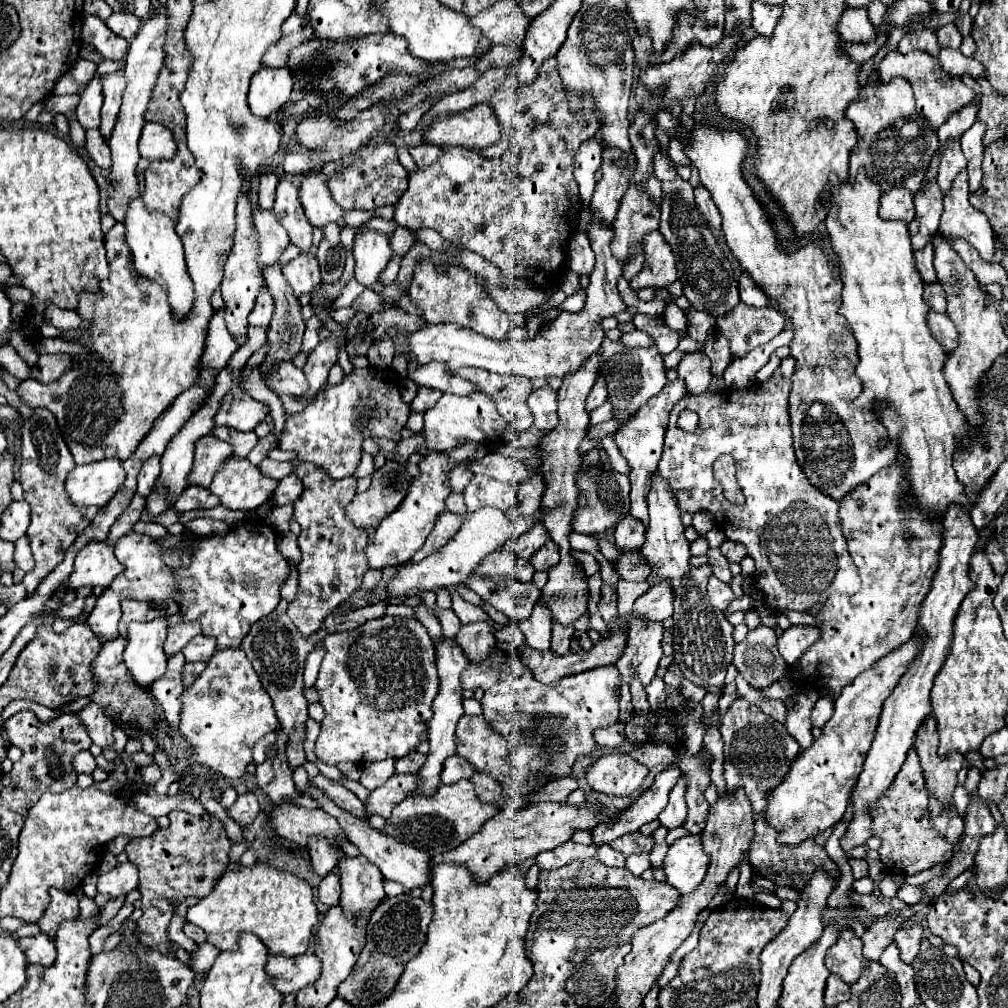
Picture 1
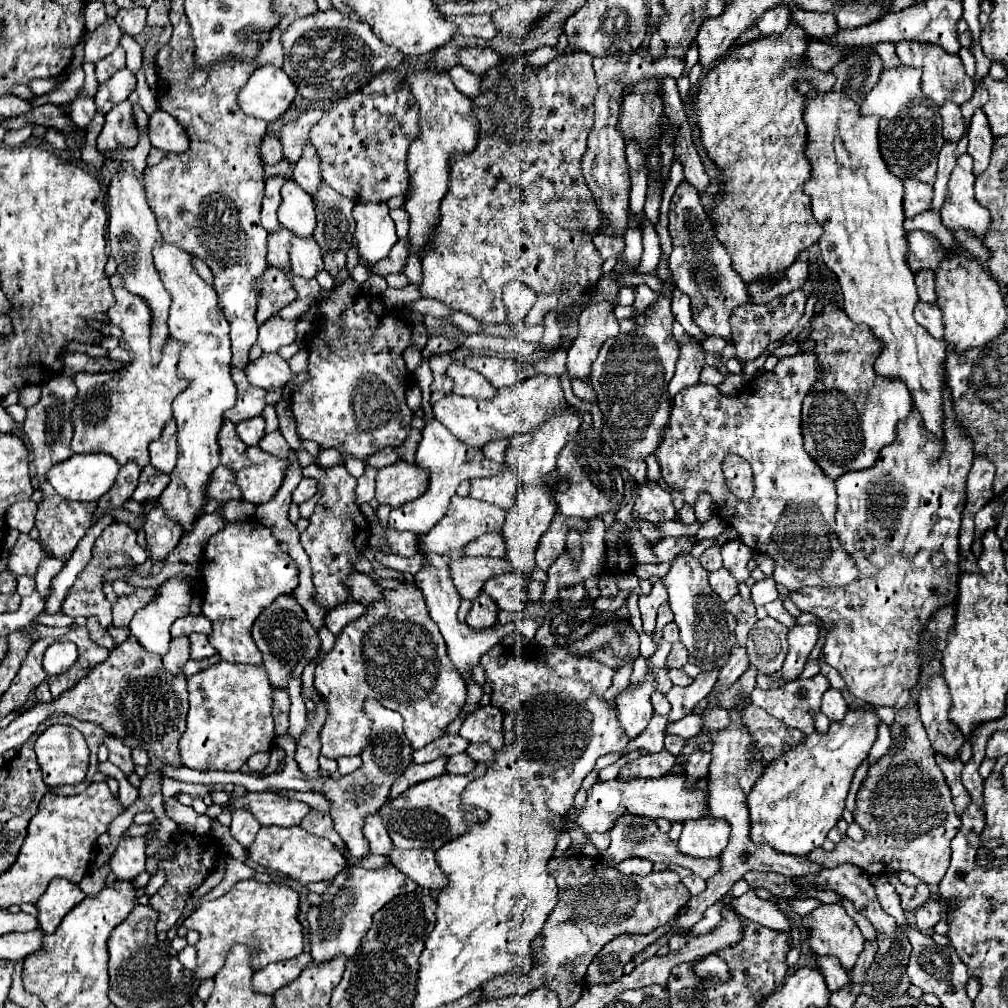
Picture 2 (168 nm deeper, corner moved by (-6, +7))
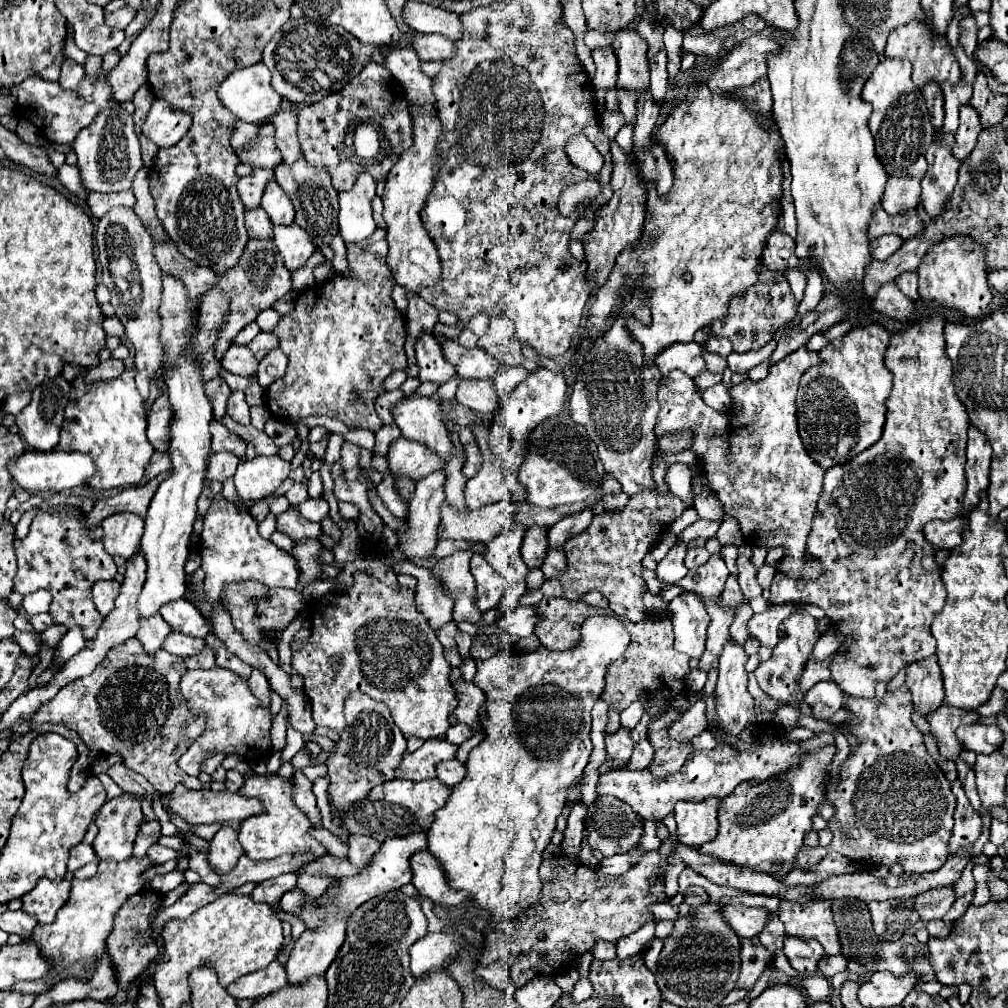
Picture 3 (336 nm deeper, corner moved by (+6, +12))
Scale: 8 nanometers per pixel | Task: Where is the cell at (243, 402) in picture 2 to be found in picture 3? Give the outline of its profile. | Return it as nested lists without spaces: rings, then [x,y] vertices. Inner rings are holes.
[[[212,379],[206,383],[206,393],[212,399],[212,409],[214,409],[214,417],[222,419],[226,413],[226,405],[228,405],[228,397],[232,395],[232,389],[220,379]]]

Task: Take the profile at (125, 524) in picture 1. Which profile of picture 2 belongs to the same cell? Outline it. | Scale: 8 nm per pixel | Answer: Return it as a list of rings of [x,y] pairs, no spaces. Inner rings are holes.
[[[146,466],[140,474],[140,482],[138,482],[138,488],[134,490],[132,498],[136,502],[154,500],[160,496],[160,492],[164,492],[164,488],[168,486],[168,480],[170,480],[170,474],[164,474],[164,472],[158,472],[156,468]]]

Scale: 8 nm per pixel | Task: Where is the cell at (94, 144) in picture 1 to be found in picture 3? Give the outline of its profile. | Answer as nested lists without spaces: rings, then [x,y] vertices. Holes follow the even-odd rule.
[[[66,59],[62,65],[62,73],[60,73],[60,87],[64,87],[66,91],[76,91],[76,87],[80,85],[80,81],[84,79],[84,67],[74,63],[72,59]]]

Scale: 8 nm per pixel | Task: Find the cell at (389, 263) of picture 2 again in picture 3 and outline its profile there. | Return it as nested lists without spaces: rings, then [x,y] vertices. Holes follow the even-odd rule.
[[[376,229],[368,239],[360,243],[350,243],[348,263],[354,275],[336,275],[332,283],[322,283],[320,287],[310,287],[302,291],[296,299],[294,311],[280,319],[274,333],[280,339],[280,349],[288,357],[288,369],[282,379],[274,381],[266,389],[266,405],[276,419],[300,425],[302,419],[310,415],[326,415],[332,419],[342,419],[348,427],[354,429],[366,427],[376,433],[382,427],[374,401],[386,391],[384,379],[396,369],[394,365],[406,365],[406,327],[402,313],[396,309],[390,297],[394,281],[392,271],[388,271],[386,265],[386,253],[388,243],[384,229]]]

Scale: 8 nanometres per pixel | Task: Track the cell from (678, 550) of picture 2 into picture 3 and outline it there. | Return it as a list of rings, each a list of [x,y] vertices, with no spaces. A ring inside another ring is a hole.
[[[700,519],[700,521],[692,523],[690,527],[686,527],[686,529],[678,535],[678,543],[690,543],[690,541],[696,539],[696,537],[710,539],[710,537],[716,535],[718,525],[720,525],[720,521],[706,521],[706,519]]]

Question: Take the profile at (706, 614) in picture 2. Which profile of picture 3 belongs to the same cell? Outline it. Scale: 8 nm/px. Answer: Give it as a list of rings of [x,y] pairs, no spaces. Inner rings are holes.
[[[682,591],[668,603],[668,613],[674,625],[676,651],[700,659],[704,653],[706,629],[710,623],[702,597],[692,591]]]

